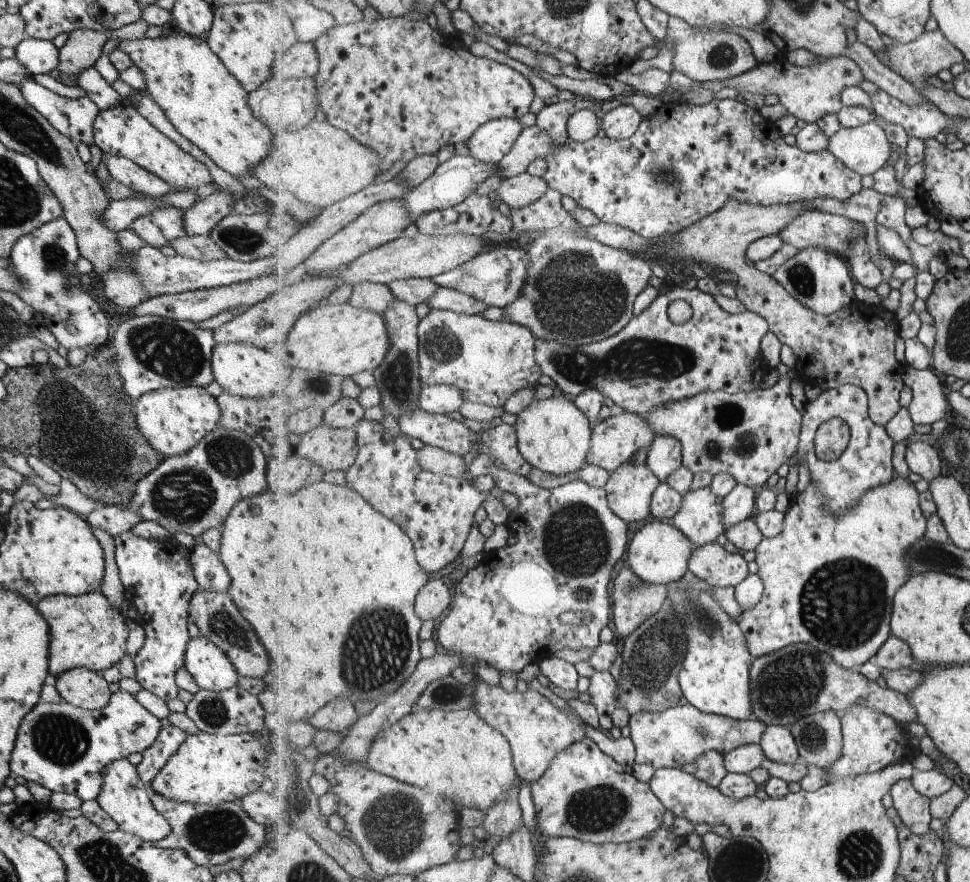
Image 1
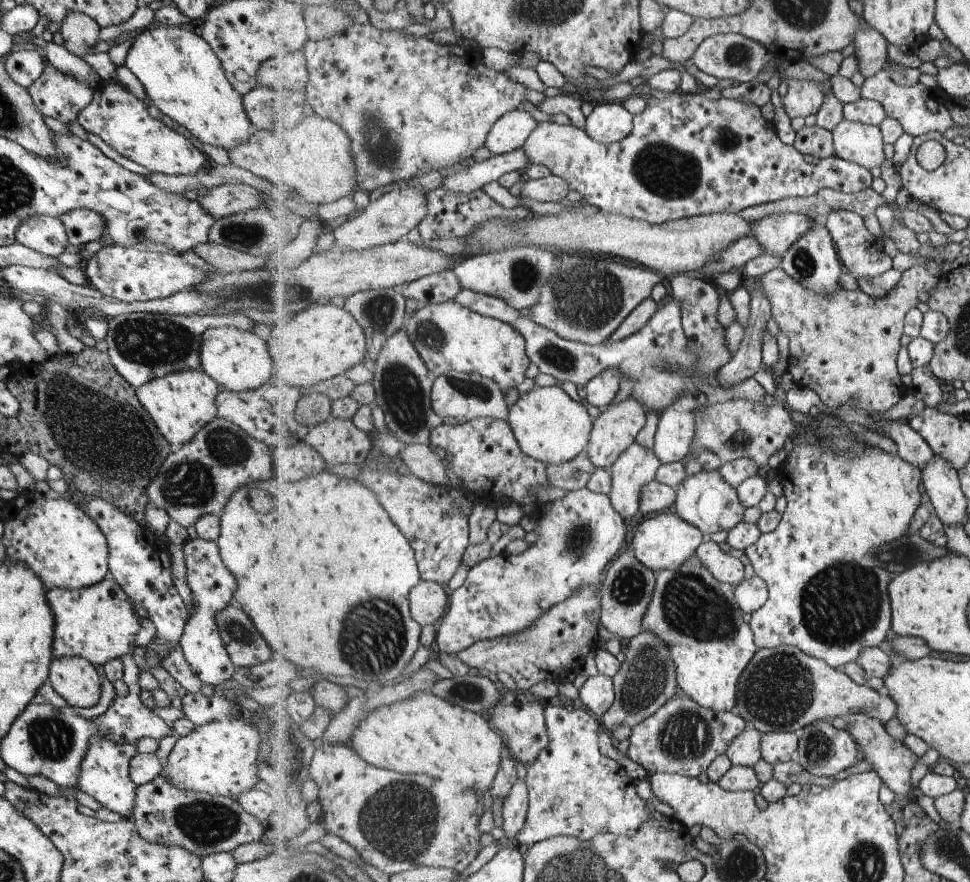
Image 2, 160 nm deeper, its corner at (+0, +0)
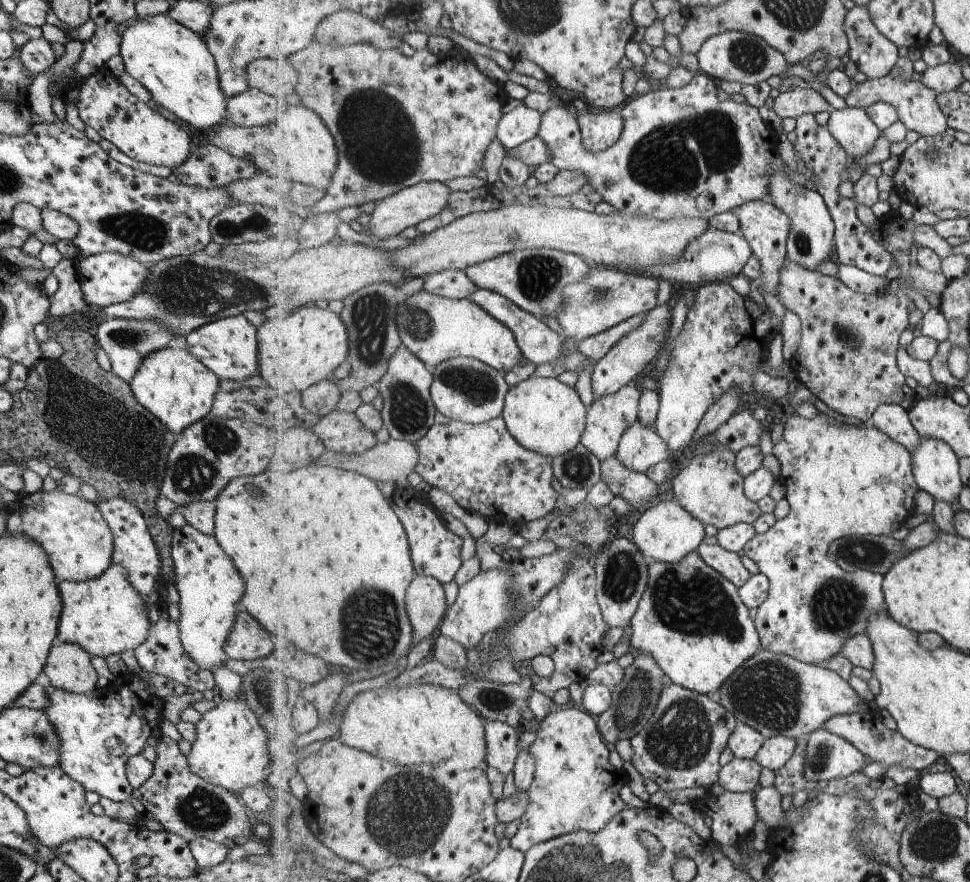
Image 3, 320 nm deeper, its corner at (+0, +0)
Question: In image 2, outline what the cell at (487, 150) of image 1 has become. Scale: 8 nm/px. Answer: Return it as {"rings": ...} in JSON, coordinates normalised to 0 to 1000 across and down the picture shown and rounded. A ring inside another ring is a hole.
{"rings":[[[529,125],[506,145],[499,166],[510,177],[538,169],[554,143],[554,136],[547,127]]]}

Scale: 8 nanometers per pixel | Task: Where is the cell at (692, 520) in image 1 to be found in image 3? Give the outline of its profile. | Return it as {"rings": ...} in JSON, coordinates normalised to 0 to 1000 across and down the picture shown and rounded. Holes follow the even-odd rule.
{"rings":[[[737,501],[737,509],[731,515],[725,515],[703,527],[693,544],[693,559],[695,565],[727,596],[733,595],[740,601],[752,599],[761,593],[778,595],[786,585],[786,577],[781,570],[768,562],[767,542],[762,537],[759,526],[759,515]]]}

